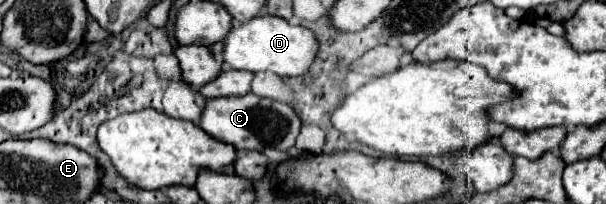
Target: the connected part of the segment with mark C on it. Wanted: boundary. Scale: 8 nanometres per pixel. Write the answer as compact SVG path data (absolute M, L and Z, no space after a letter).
M246 94L238 98L214 98L206 100L206 110L202 114L200 124L210 136L236 146L236 150L258 150L276 148L276 150L290 150L296 142L300 132L300 118L296 112L282 102L260 98L256 94Z

